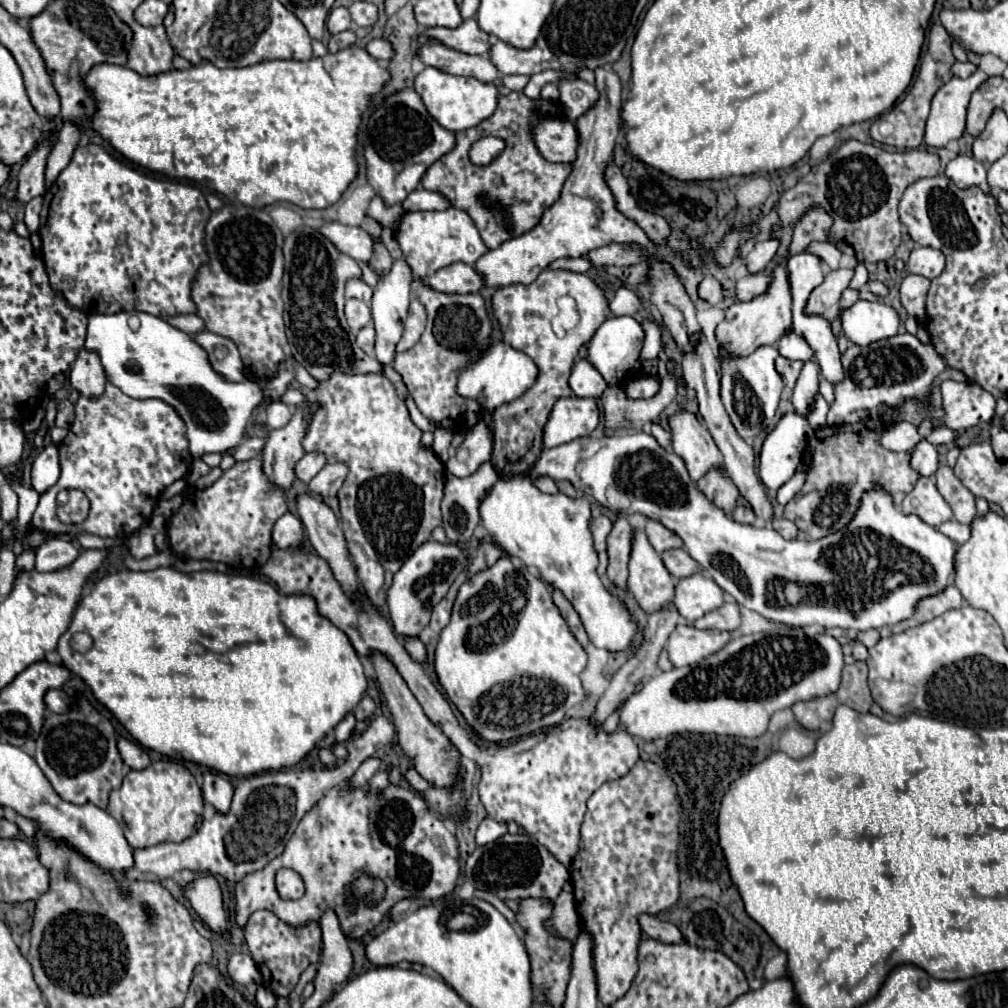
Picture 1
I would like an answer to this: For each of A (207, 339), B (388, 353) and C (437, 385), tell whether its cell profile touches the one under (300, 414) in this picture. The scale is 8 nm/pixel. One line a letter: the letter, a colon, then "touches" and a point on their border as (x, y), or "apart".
A: apart
B: apart
C: apart

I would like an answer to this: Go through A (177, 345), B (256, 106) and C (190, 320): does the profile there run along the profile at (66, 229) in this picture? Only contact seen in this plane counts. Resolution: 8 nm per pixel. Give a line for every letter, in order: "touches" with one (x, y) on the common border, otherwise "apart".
A: touches (110, 313)
B: touches (184, 180)
C: touches (180, 313)

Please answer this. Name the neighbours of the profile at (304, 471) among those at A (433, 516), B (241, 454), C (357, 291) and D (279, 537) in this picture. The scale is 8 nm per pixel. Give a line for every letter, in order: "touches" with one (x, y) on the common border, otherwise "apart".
A: touches (321, 452)
B: apart
C: apart
D: apart

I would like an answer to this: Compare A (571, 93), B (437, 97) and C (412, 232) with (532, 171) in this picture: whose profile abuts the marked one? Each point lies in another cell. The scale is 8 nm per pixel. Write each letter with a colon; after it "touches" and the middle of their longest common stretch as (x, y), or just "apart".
A: touches (561, 107)
B: touches (484, 118)
C: touches (473, 224)

